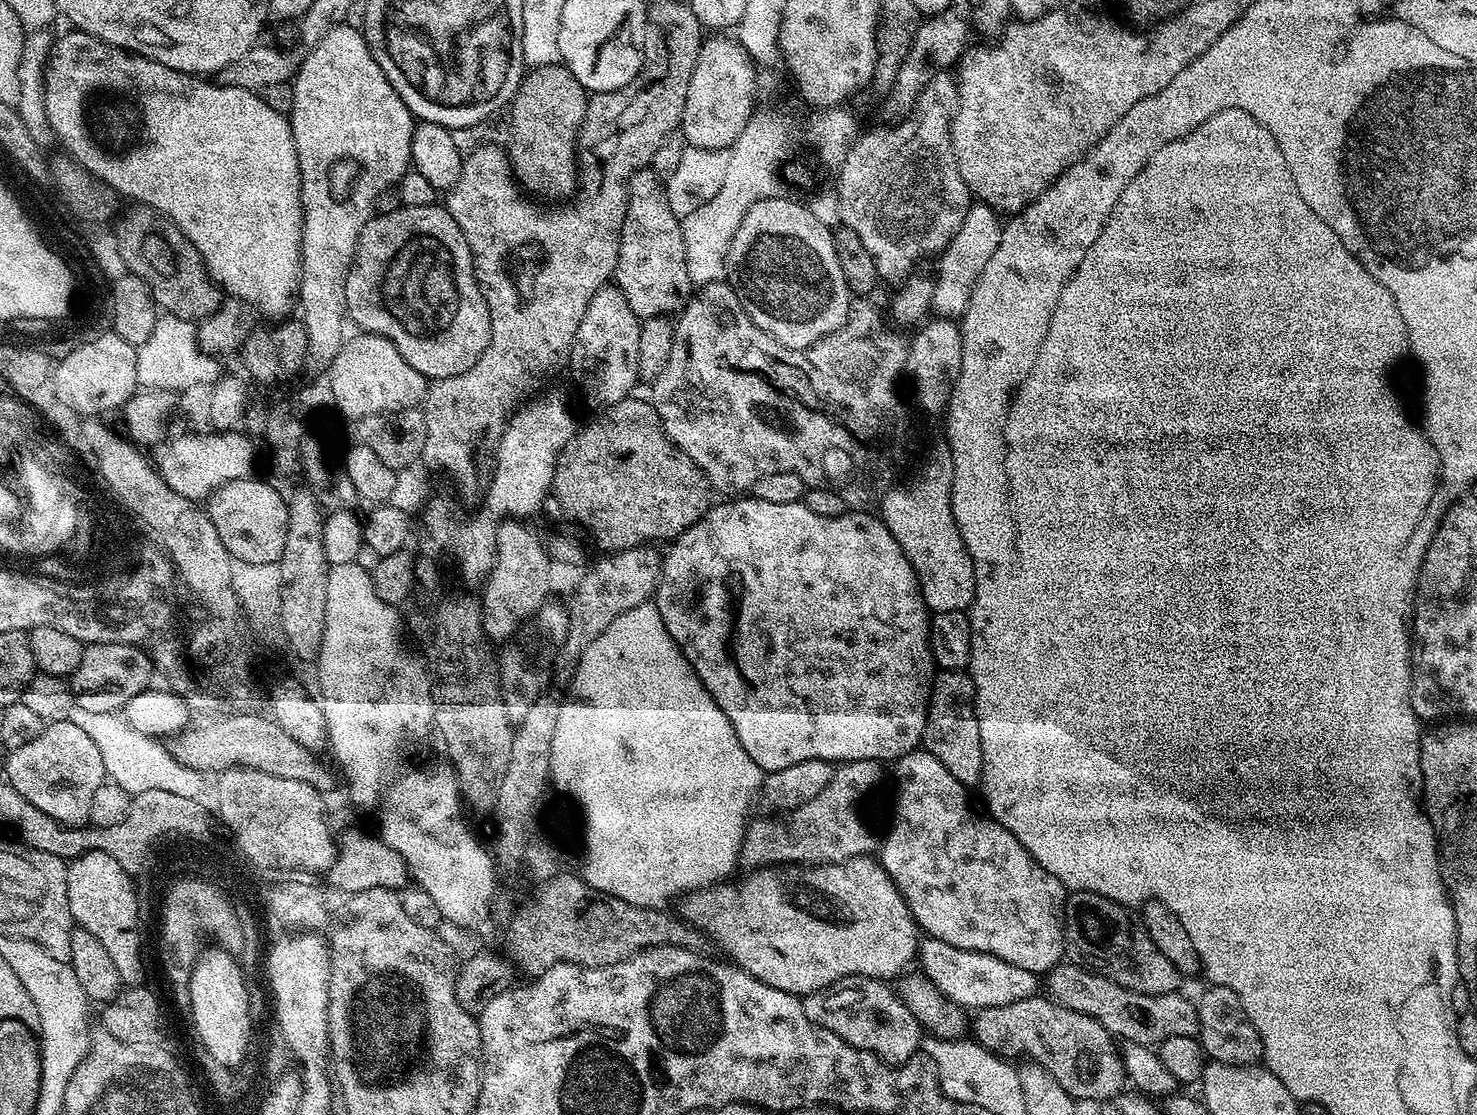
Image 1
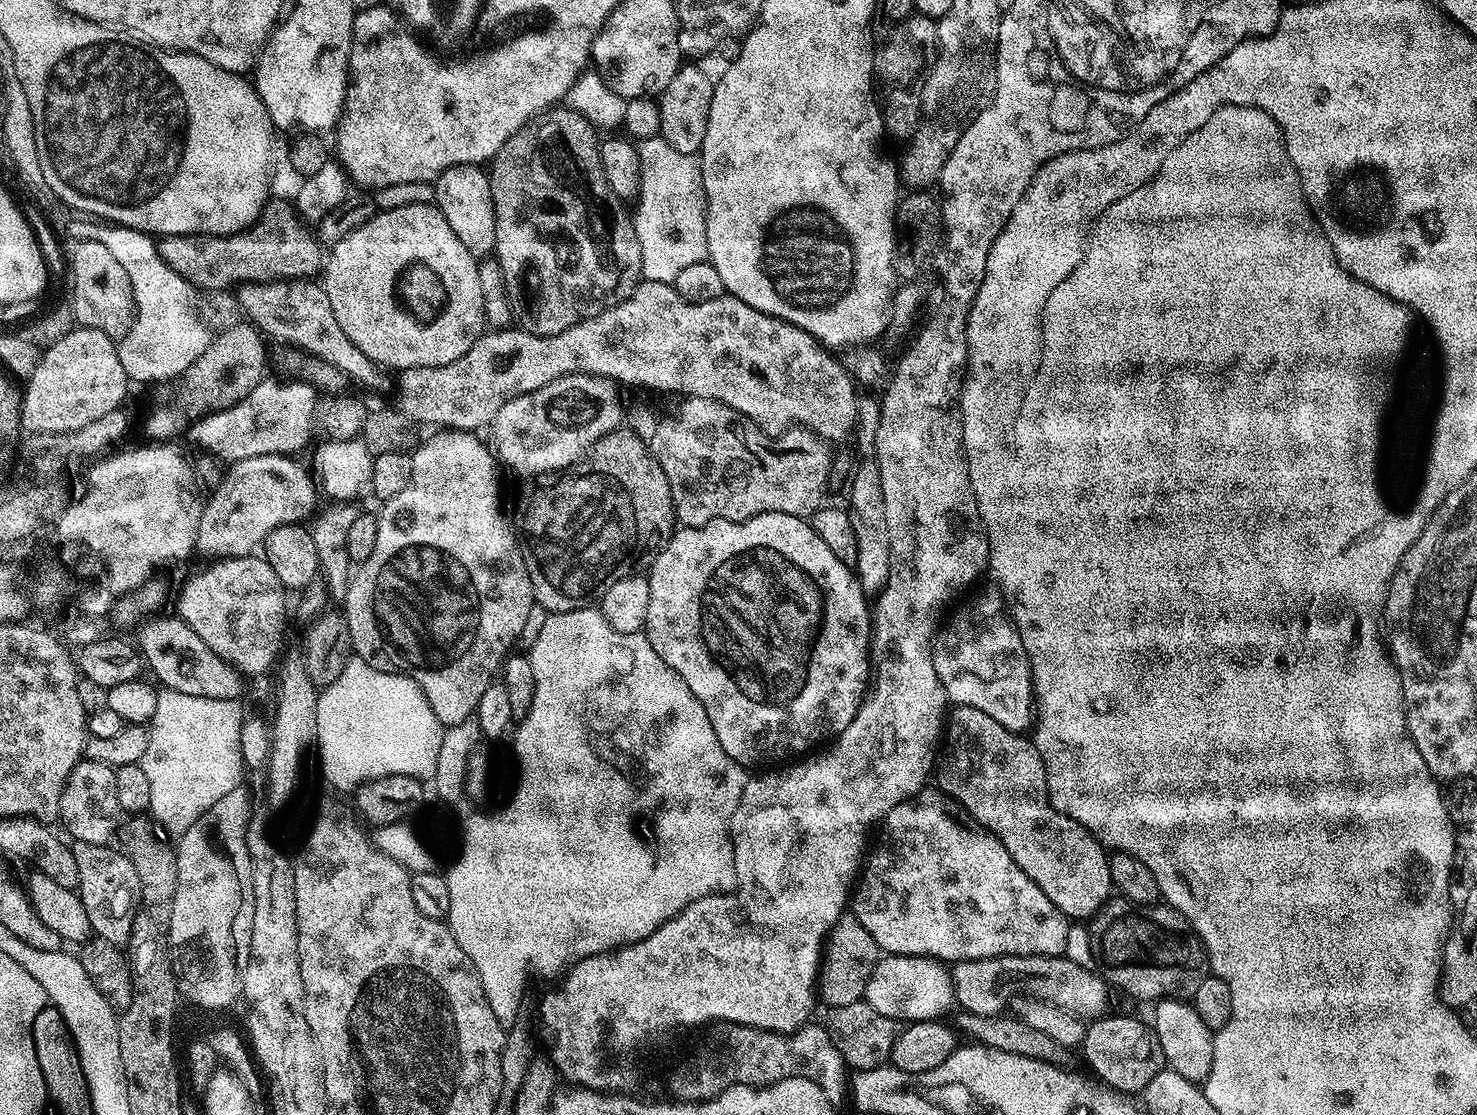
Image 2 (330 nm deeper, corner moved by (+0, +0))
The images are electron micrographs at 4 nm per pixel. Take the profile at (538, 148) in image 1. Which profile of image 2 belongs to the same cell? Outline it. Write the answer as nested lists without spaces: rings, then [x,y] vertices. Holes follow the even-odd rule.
[[[553,106],[538,116],[533,116],[527,124],[523,124],[506,143],[496,151],[487,169],[490,182],[490,194],[494,202],[494,218],[496,219],[496,247],[494,258],[499,262],[504,275],[504,290],[508,294],[515,323],[530,334],[549,336],[558,334],[586,318],[594,318],[602,314],[602,310],[618,306],[629,300],[632,292],[642,279],[642,246],[638,246],[638,234],[632,225],[632,216],[624,209],[625,201],[612,192],[610,182],[604,173],[600,157],[600,140],[593,124],[569,106]]]

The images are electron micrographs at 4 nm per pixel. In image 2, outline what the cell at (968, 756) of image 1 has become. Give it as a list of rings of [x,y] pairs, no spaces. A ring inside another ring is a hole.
[[[974,706],[953,707],[947,713],[946,727],[942,732],[934,784],[985,830],[994,834],[1002,846],[1006,846],[1006,854],[1018,862],[1026,878],[1030,878],[1030,882],[1034,882],[1034,886],[1038,886],[1038,890],[1042,890],[1042,894],[1046,894],[1046,898],[1050,898],[1050,902],[1054,902],[1069,921],[1087,921],[1113,895],[1109,853],[1082,825],[1063,816],[1049,802],[1046,766],[1027,735],[1006,730],[1002,722],[994,722],[990,714],[974,710]]]

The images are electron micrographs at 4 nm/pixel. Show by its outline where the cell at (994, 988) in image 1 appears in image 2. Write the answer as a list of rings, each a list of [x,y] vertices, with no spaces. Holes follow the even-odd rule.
[[[884,954],[870,974],[864,1000],[874,1006],[878,1014],[886,1014],[886,1018],[897,1022],[940,1020],[943,1012],[954,1004],[952,973],[941,961],[933,960],[930,956]]]

